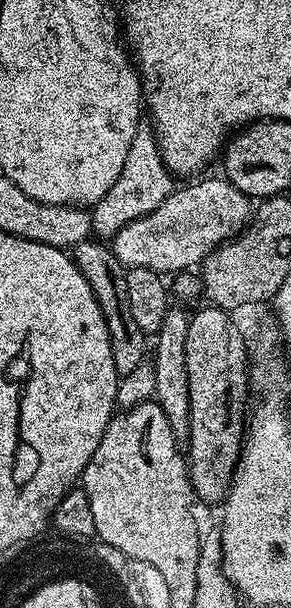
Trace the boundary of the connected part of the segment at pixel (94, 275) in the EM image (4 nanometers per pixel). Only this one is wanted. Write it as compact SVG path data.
M92 237L84 239L77 247L71 248L70 254L78 265L82 277L90 281L90 289L94 289L94 297L98 297L98 305L106 317L117 376L134 372L134 369L146 362L150 343L142 333L142 329L138 329L130 309L130 300L126 293L126 268L118 261L118 257L107 242L97 241Z

